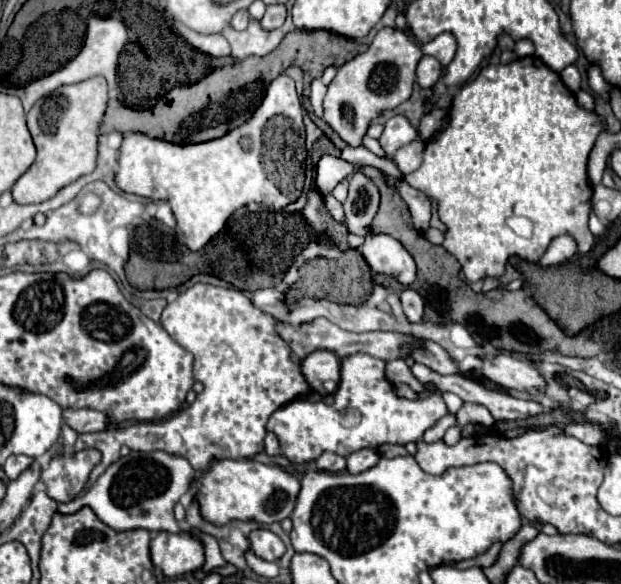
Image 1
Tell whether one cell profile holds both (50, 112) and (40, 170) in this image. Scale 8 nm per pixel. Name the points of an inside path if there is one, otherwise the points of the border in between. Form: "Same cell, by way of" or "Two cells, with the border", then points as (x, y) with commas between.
Same cell, by way of (62, 128), (54, 145)

